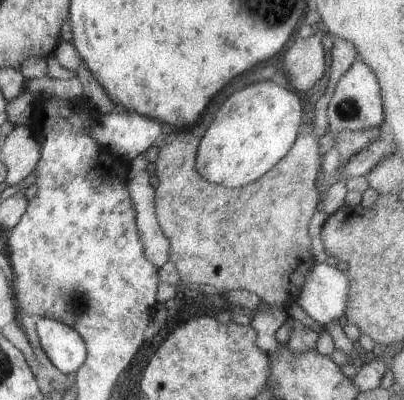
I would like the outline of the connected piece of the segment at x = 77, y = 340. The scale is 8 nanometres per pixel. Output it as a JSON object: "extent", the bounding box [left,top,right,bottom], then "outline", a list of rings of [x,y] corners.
{"extent":[36,317,87,374],"outline":[[[41,317],[36,324],[40,344],[52,363],[65,374],[77,372],[87,356],[83,337],[58,320]]]}

